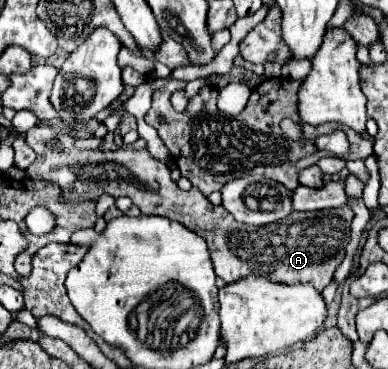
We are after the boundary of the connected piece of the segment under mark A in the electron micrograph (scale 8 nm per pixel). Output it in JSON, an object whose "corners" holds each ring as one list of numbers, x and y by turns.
{"corners":[[36,125,36,127,32,127,28,133,26,133,26,143,38,153,38,155,42,155,42,179,44,181,52,181,52,183,58,183,58,185,62,185,64,189,66,189,66,195,68,195,68,199,72,199,72,201,82,201,82,199,98,199,98,195,102,195,102,191,106,191,108,195,112,195,112,197,120,197,120,195,126,195,126,197,130,197,132,199,132,203,144,213,144,215,160,215,160,217,168,217,168,219,172,219,172,221,178,221,178,223,182,223,184,227,188,227,190,231,194,231,194,233,200,233,202,237,204,237,204,241,208,243,208,249,210,249,210,255,212,255,212,263,214,263,214,271,216,271,216,275,218,277,222,277,224,279,224,283,232,283,232,281,238,281,238,279,242,279,242,277,246,277,246,275,256,275,256,273,262,273,262,275,266,275,266,277,272,277,272,281,282,281,282,283,294,283,294,281,308,281,308,283,312,283,318,291,322,291,330,281,332,281,332,277,334,277,334,271,338,269,338,265,342,263,342,259,344,259,344,247,346,247,346,243,350,241,350,223,352,223,352,217,354,217,354,213,352,213,352,209,348,207,348,205,342,205,342,207,338,207,338,209,324,209,324,211,314,211,314,213,300,213,300,211,294,211,292,213,292,217,288,217,286,221,292,221,292,227,290,225,286,225,286,227,282,227,282,223,270,223,270,225,264,225,264,227,252,227,252,225,242,225,242,223,236,223,234,221,234,217,224,209,224,207,214,207,206,197,204,197,204,193,200,193,200,189,196,189,196,187,192,187,190,191,182,191,172,179,170,179,170,169,168,169,168,165,164,165,162,161,158,161,158,159,154,159,146,149,144,151,134,151,134,149,118,149,118,151,86,151,86,149,82,149,82,151,78,151,78,149,74,149,72,147,72,143,74,143,74,137,72,135,68,135,68,133,60,133,60,131,54,131,52,127,46,127,46,125]]}

